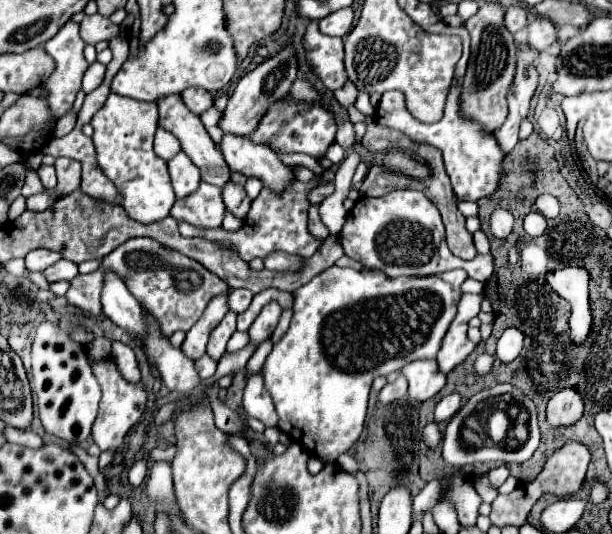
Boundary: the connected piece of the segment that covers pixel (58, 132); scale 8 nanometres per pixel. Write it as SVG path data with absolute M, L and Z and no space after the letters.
M73 108L63 115L56 123L54 135L58 138L63 137L70 133L76 125L77 114L74 112Z

